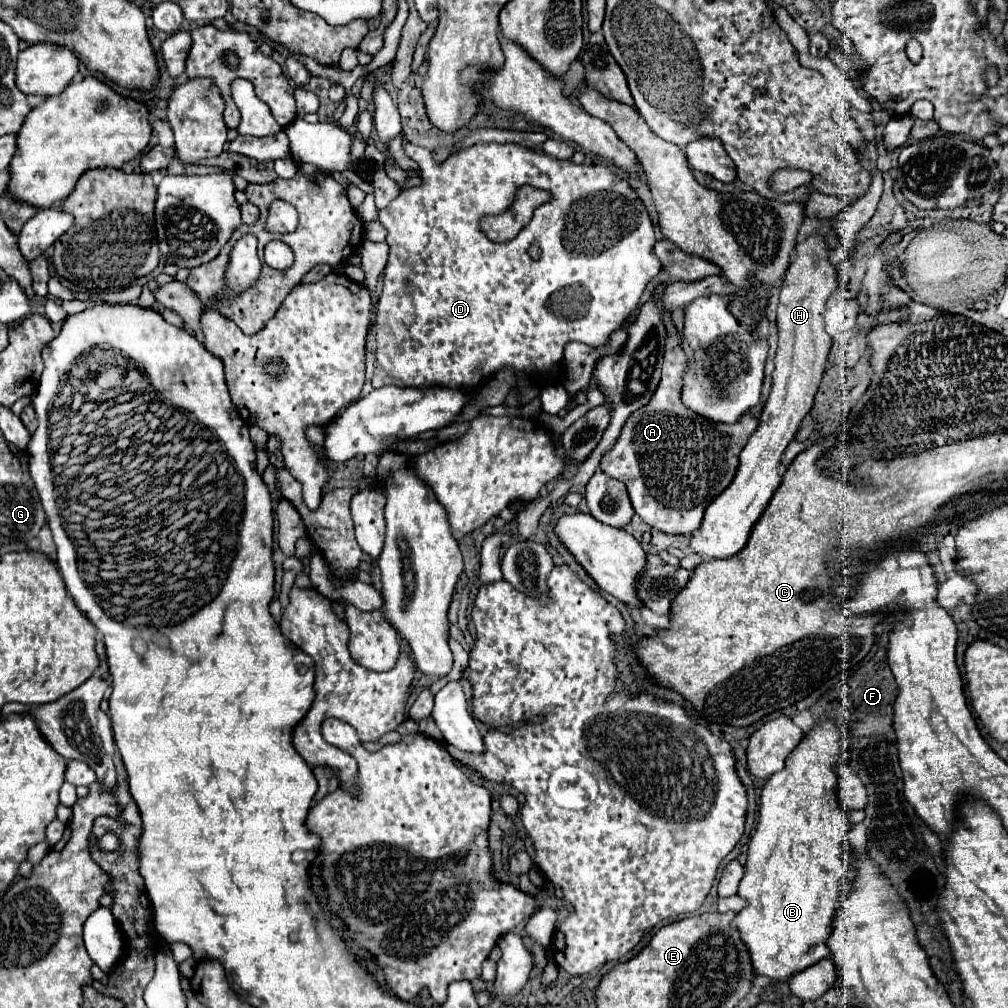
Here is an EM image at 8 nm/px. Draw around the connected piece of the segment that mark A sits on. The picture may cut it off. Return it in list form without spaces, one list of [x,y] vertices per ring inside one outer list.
[[[669,316],[665,318],[665,326],[669,334],[665,344],[663,378],[651,402],[627,418],[617,442],[601,458],[599,468],[611,478],[625,482],[635,512],[651,528],[665,534],[691,536],[699,530],[705,508],[731,484],[737,470],[737,456],[759,422],[745,414],[735,424],[717,424],[693,414],[681,404],[681,376],[687,368],[687,358]]]

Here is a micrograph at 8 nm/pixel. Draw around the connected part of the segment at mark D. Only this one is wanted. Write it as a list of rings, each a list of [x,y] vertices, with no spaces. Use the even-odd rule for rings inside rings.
[[[407,144],[405,152],[407,152],[407,156],[411,156],[419,164],[423,184],[417,188],[401,190],[401,194],[387,208],[379,210],[379,222],[387,228],[385,242],[389,244],[389,262],[385,266],[385,284],[383,284],[383,292],[377,300],[377,312],[375,312],[375,316],[377,316],[375,318],[377,350],[375,350],[375,374],[371,378],[373,388],[393,384],[393,386],[403,386],[403,388],[451,388],[451,390],[471,392],[475,386],[479,386],[479,382],[483,382],[485,378],[489,378],[491,374],[499,372],[503,368],[513,370],[515,382],[519,382],[519,378],[523,374],[531,374],[531,376],[547,374],[547,372],[555,370],[557,366],[559,366],[559,376],[561,376],[565,344],[583,342],[591,348],[605,346],[609,342],[611,334],[615,330],[623,328],[625,320],[635,310],[647,282],[651,278],[655,278],[661,270],[661,264],[659,264],[657,256],[653,254],[655,234],[653,234],[653,224],[647,216],[645,206],[641,204],[641,200],[637,198],[637,194],[629,186],[629,182],[615,176],[603,164],[581,164],[581,166],[577,166],[571,160],[557,160],[557,158],[527,150],[527,148],[517,146],[517,144],[475,144],[467,150],[459,150],[459,152],[451,154],[445,162],[437,162],[433,158],[433,152],[429,152],[421,146],[415,146],[415,144]],[[523,184],[549,190],[553,194],[553,200],[539,206],[535,210],[531,222],[527,224],[527,228],[523,228],[517,234],[517,238],[513,238],[511,242],[495,244],[495,242],[487,240],[487,236],[479,228],[479,218],[485,214],[505,212],[507,206],[511,206],[511,202],[513,202],[515,190]],[[531,246],[541,248],[539,260],[533,260],[529,256]]]

